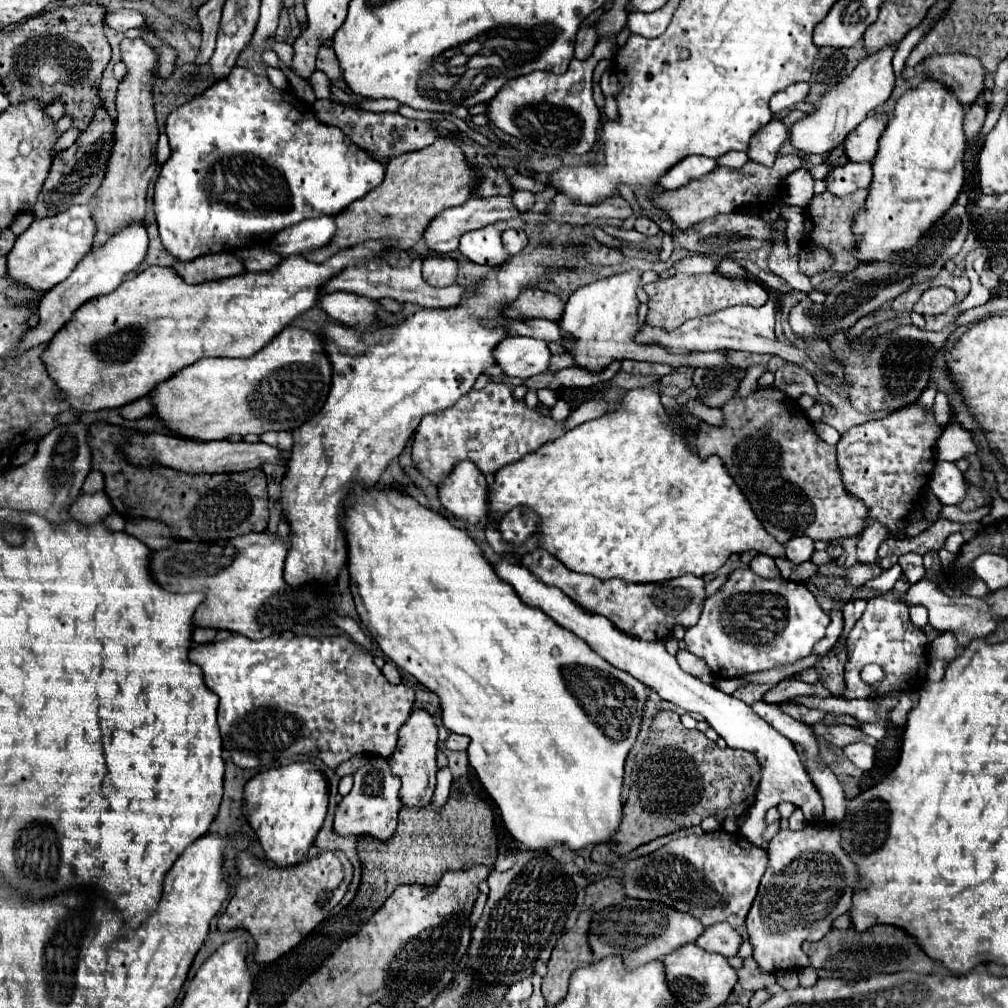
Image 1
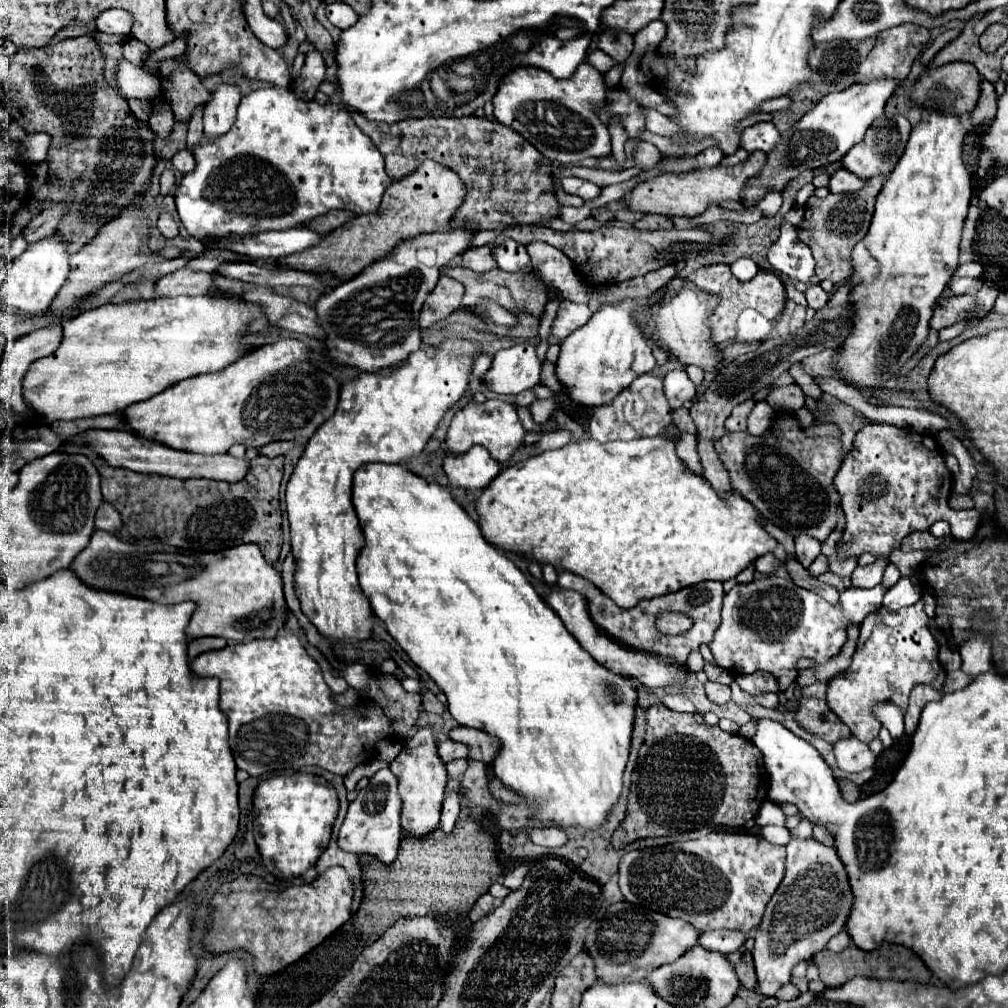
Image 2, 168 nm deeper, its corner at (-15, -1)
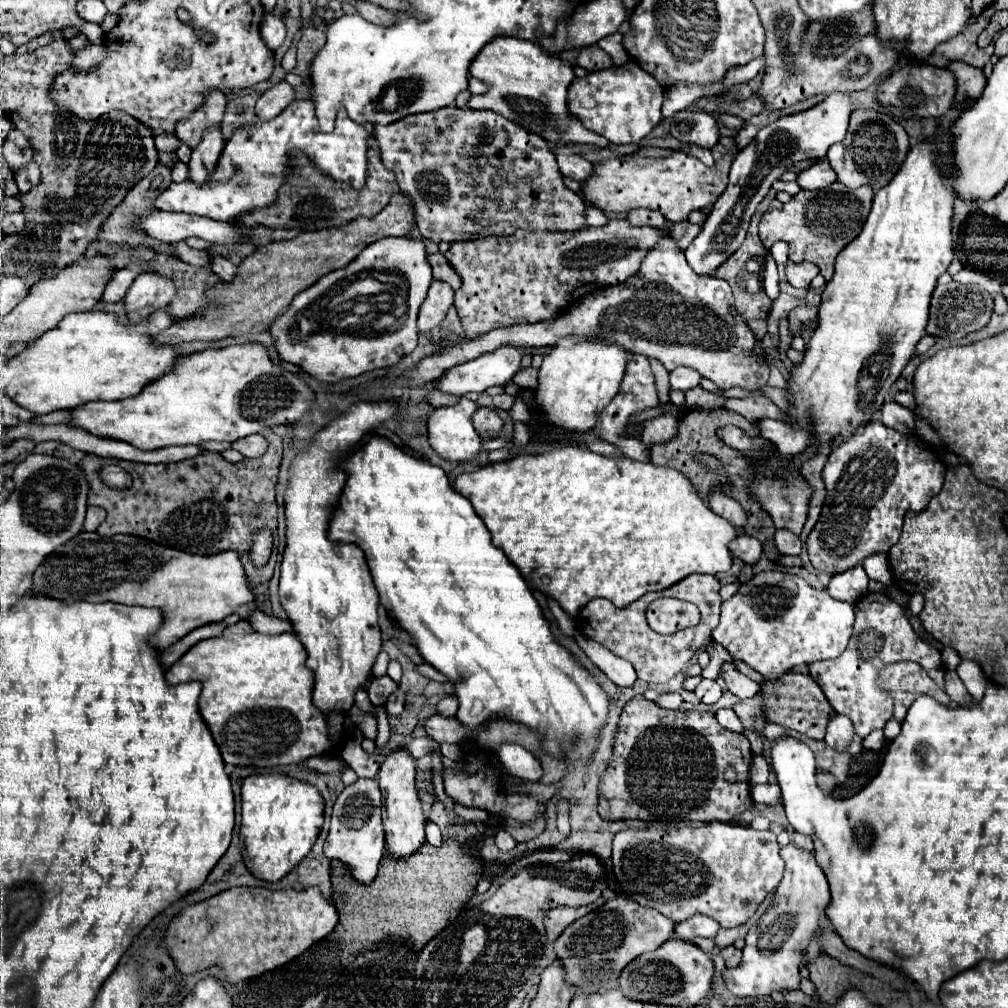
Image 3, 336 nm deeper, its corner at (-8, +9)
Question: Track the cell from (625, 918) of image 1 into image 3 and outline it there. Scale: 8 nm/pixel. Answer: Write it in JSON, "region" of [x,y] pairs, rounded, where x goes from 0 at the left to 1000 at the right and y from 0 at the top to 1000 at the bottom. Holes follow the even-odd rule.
{"region":[[[607,891],[593,903],[567,915],[550,935],[550,946],[562,962],[560,974],[575,980],[577,986],[613,980],[613,968],[621,956],[639,944],[655,940],[669,927],[669,915],[647,901],[639,901],[625,891]],[[556,937],[563,946],[556,946]]]}

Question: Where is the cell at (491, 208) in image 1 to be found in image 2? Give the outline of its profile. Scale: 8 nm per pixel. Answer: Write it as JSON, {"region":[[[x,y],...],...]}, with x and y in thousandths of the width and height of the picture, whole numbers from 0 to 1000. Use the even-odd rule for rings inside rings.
{"region":[[[455,224],[441,230],[416,232],[394,244],[392,250],[380,260],[374,260],[374,264],[368,264],[352,276],[322,290],[313,302],[313,308],[316,312],[316,321],[328,331],[324,351],[336,361],[346,361],[356,367],[376,367],[390,363],[404,355],[404,351],[416,347],[418,333],[414,331],[414,312],[422,294],[432,286],[438,266],[467,244],[471,230],[473,228]],[[358,290],[368,290],[368,294],[352,294]],[[376,319],[380,319],[380,325],[368,327],[368,323],[374,323]]]}

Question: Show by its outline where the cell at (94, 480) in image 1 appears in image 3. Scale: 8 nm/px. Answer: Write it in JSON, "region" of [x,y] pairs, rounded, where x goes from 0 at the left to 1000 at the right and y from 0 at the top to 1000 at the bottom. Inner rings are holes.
{"region":[[[87,504],[85,508],[85,518],[83,518],[83,526],[85,528],[95,528],[95,524],[99,522],[99,518],[105,514],[105,506],[103,504]]]}

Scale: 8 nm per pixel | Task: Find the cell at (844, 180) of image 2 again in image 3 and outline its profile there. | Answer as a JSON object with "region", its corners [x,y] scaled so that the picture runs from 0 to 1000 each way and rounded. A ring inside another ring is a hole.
{"region":[[[813,159],[813,161],[806,163],[804,167],[796,169],[792,173],[790,181],[796,188],[813,188],[813,187],[829,181],[829,173],[825,171],[821,159]]]}

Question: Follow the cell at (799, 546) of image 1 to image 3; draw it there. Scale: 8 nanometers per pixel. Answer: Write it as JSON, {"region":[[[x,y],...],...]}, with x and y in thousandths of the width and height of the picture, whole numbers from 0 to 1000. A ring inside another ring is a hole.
{"region":[[[770,526],[768,540],[774,550],[794,550],[796,546],[796,538],[792,536],[792,532],[782,526]]]}

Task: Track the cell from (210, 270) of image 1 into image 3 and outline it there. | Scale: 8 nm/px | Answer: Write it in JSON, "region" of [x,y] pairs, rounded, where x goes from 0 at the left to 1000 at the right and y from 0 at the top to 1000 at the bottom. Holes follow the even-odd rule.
{"region":[[[153,270],[139,272],[123,294],[125,315],[135,321],[145,317],[151,310],[163,306],[167,298],[173,294],[173,282],[163,278],[163,274],[155,274]]]}

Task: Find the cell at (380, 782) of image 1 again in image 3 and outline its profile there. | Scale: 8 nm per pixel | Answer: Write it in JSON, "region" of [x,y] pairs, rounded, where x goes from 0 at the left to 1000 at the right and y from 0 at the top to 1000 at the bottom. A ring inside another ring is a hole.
{"region":[[[357,772],[349,780],[343,780],[331,796],[327,827],[321,835],[321,849],[339,855],[347,863],[347,869],[363,879],[373,871],[375,857],[381,849],[381,821],[377,812],[377,800],[379,788],[373,772]]]}

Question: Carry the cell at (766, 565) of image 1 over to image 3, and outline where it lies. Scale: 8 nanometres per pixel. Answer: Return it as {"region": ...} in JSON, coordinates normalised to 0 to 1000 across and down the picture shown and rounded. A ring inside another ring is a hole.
{"region":[[[732,530],[722,540],[722,546],[728,554],[734,554],[738,560],[750,560],[756,550],[756,540],[754,540],[754,536],[746,534],[742,530]]]}

